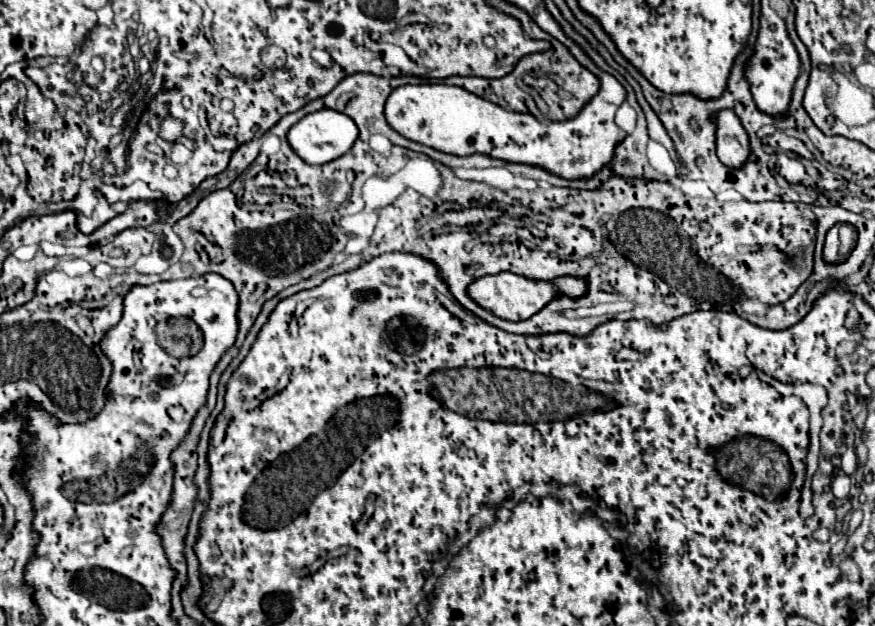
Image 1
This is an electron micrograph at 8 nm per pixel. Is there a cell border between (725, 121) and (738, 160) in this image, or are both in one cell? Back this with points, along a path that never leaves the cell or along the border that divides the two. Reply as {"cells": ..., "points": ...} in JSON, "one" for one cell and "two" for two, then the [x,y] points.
{"cells":"one","points":[[725,147]]}

